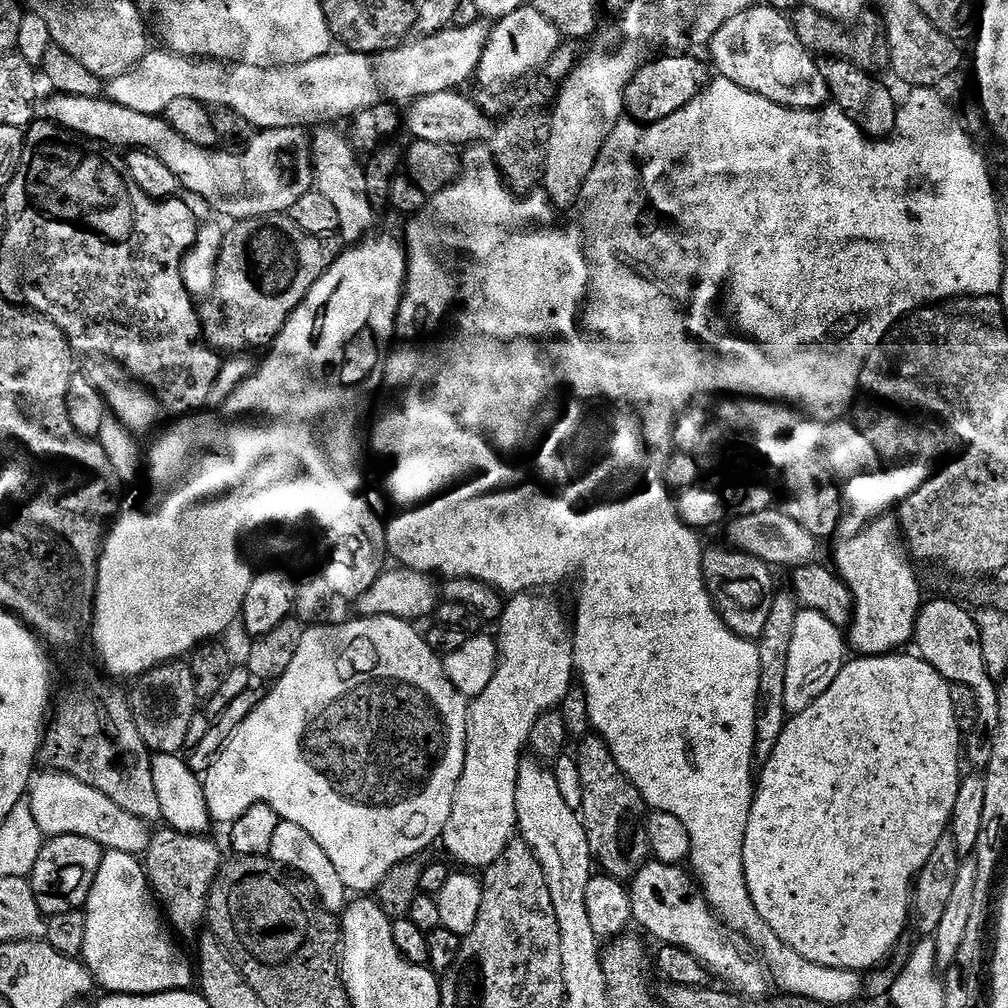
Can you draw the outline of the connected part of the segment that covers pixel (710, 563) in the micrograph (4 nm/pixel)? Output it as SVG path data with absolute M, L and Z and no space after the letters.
M709 547L704 553L704 581L716 612L726 622L734 634L744 640L759 641L766 627L766 618L770 618L770 606L774 595L772 588L773 569L762 563L756 556L747 556L731 547Z

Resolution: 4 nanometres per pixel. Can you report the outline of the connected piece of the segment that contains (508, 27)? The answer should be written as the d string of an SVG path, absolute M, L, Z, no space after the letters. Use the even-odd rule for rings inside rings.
M525 6L495 21L488 34L488 45L482 54L482 62L476 67L475 79L485 88L498 88L531 76L544 67L560 49L562 37L559 30L534 6Z

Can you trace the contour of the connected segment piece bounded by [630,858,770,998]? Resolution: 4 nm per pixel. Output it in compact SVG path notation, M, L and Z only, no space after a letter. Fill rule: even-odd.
M655 858L649 859L630 882L633 921L637 925L640 923L661 945L678 946L694 954L694 958L698 958L715 979L717 976L725 980L729 989L748 998L763 997L763 992L770 988L765 965L748 960L747 954L735 944L737 941L716 919L716 913L708 905L699 883L687 871L684 873L684 870L675 864L663 864Z

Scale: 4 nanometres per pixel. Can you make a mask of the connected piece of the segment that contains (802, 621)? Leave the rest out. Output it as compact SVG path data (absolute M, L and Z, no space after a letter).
M807 610L797 611L794 622L794 638L790 638L790 658L786 662L786 710L795 714L806 710L810 702L817 700L838 678L846 663L846 636L822 614Z

